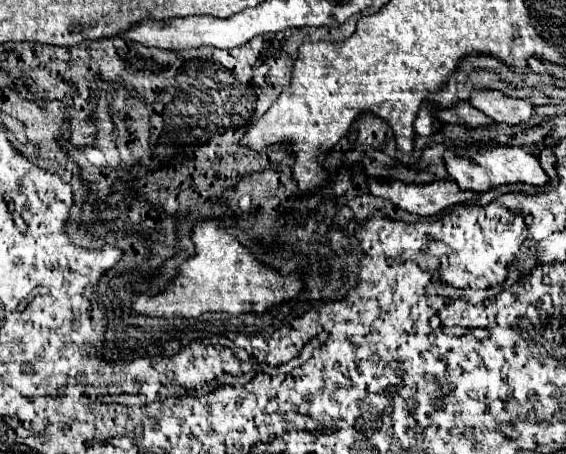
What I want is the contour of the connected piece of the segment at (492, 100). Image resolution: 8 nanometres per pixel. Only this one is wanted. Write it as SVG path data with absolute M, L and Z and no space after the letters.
M473 89L469 103L497 123L519 125L533 115L533 105L525 99L513 99L497 89Z

